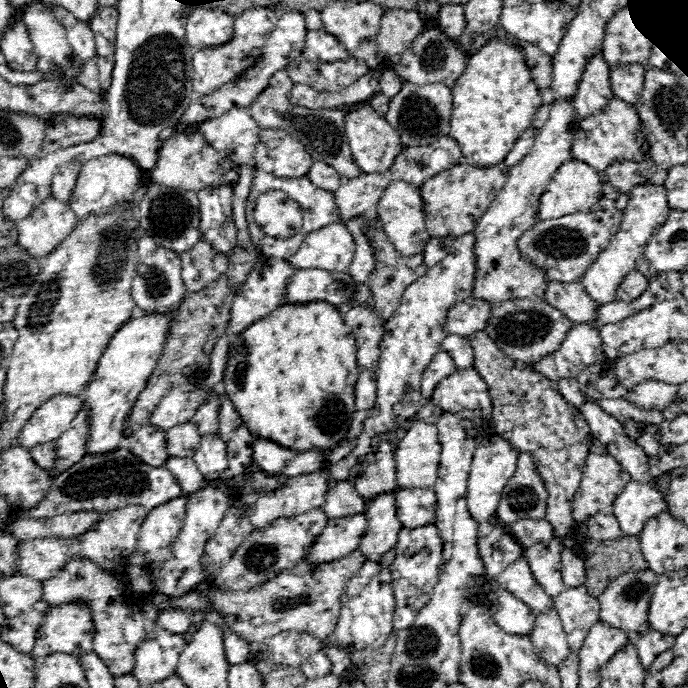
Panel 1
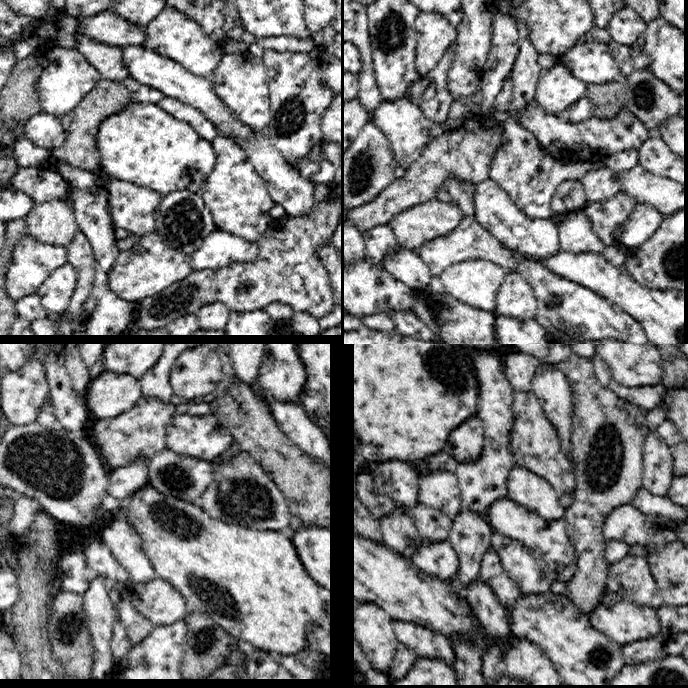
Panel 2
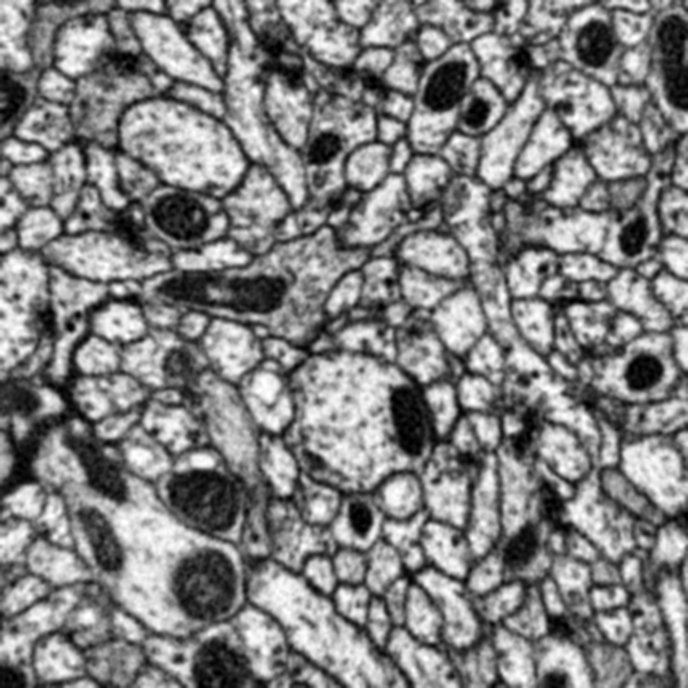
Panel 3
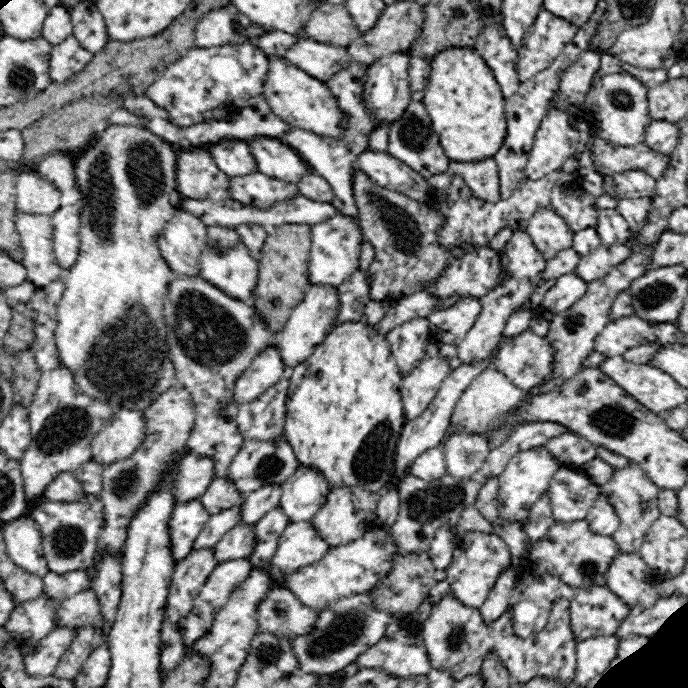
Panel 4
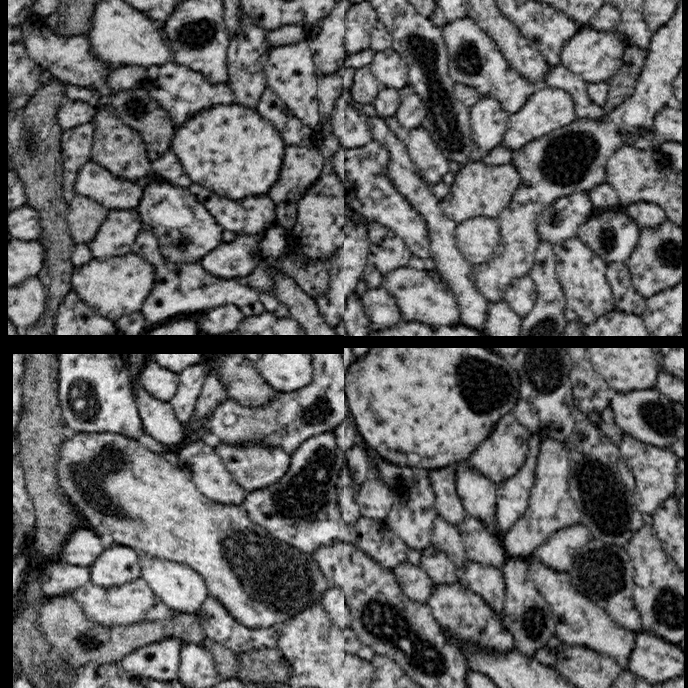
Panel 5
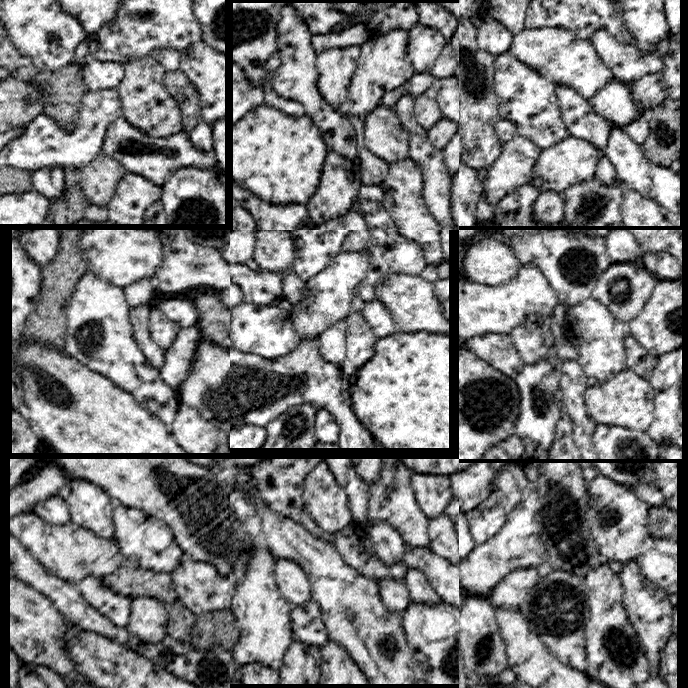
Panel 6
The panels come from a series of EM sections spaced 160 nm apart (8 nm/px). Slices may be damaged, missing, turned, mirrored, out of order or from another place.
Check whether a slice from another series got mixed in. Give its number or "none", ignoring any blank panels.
none

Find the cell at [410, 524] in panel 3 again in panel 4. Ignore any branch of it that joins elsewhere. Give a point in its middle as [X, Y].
[270, 527]

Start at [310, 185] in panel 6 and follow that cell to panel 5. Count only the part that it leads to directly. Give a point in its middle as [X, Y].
[231, 149]

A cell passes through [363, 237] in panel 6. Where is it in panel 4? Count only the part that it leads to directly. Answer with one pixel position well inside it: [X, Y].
[453, 324]

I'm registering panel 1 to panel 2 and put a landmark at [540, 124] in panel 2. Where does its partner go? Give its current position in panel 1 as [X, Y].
[596, 494]

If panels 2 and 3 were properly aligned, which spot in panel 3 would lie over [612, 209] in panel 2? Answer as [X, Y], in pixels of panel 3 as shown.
[596, 313]

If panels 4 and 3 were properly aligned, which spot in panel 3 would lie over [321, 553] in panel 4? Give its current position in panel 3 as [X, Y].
[460, 528]

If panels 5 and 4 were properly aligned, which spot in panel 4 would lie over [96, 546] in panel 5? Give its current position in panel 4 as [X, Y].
[63, 171]

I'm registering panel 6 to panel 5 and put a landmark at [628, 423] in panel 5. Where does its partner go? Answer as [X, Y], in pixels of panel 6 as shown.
[603, 470]

